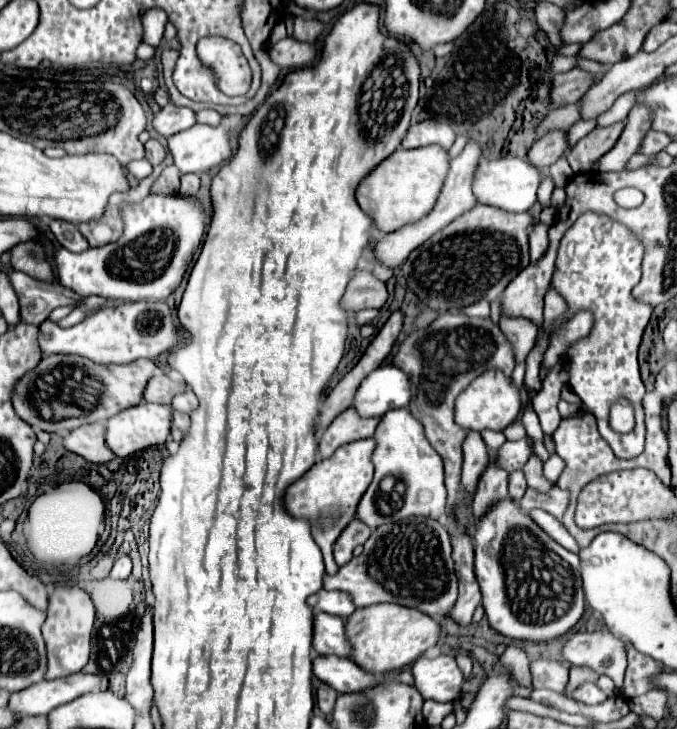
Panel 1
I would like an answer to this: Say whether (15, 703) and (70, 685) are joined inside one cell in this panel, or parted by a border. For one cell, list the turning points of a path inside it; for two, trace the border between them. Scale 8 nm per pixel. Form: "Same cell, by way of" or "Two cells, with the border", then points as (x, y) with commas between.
Same cell, by way of (42, 703)

